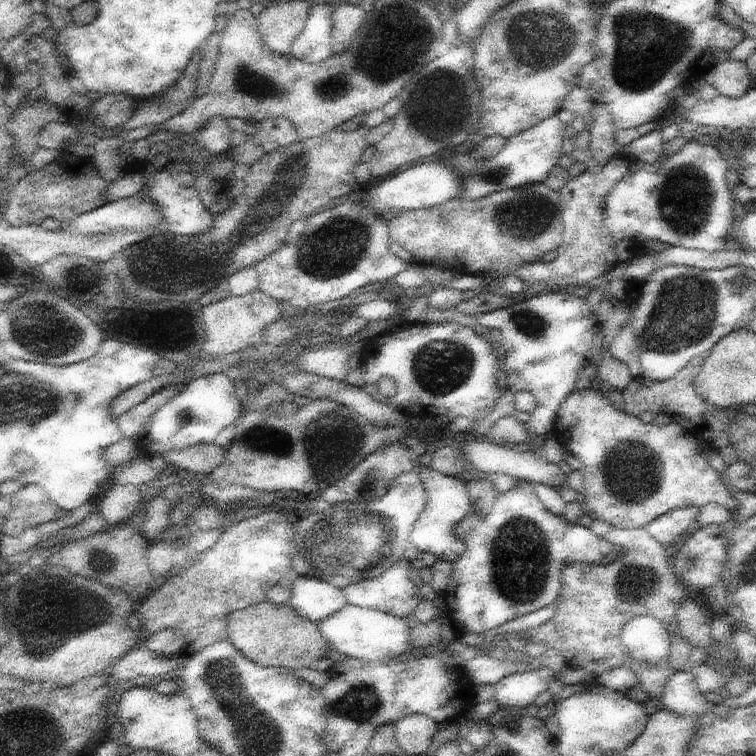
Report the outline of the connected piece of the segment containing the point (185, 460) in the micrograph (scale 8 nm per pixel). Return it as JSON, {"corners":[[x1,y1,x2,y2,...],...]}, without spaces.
{"corners":[[202,443,180,449,172,449,169,462,175,469,181,468,198,473,200,475,213,473,218,468,227,449,214,443]]}

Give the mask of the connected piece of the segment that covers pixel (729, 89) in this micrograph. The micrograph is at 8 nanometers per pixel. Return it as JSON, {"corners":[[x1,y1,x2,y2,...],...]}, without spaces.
{"corners":[[728,58,726,61,714,60,704,77,714,85,721,95,739,99,752,90,747,64]]}

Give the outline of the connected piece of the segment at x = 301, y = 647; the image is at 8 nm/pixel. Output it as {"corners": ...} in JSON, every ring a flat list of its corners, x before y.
{"corners":[[267,598,261,603,247,606,243,609,233,610,227,616,228,640,248,660,262,667,284,667,293,671,298,668,310,668,314,662,329,656,331,644,322,636,319,623,301,617,290,604,276,604]]}

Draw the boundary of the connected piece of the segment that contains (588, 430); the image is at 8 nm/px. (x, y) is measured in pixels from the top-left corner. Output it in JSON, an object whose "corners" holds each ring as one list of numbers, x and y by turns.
{"corners":[[590,385,581,390,576,389,562,403,551,436,583,464,580,469,584,480,581,493,585,496,586,508,594,517,616,528,646,528,668,511,685,506,702,508,711,502,727,506,732,514,738,514,739,495,726,486,720,473,701,455,698,436,692,429,683,429,674,422,663,427,654,422,644,424,637,416,617,409,608,396]]}

